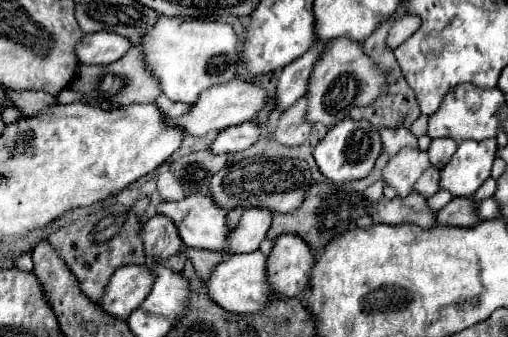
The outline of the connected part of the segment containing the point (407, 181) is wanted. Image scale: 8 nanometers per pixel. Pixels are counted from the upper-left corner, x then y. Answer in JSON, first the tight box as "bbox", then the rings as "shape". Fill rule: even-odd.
{"bbox":[382,148,430,196],"shape":[[[402,148],[398,154],[394,154],[388,164],[382,170],[382,180],[392,186],[398,196],[408,196],[412,192],[414,182],[422,176],[422,172],[430,166],[428,152],[422,152],[418,148]]]}

